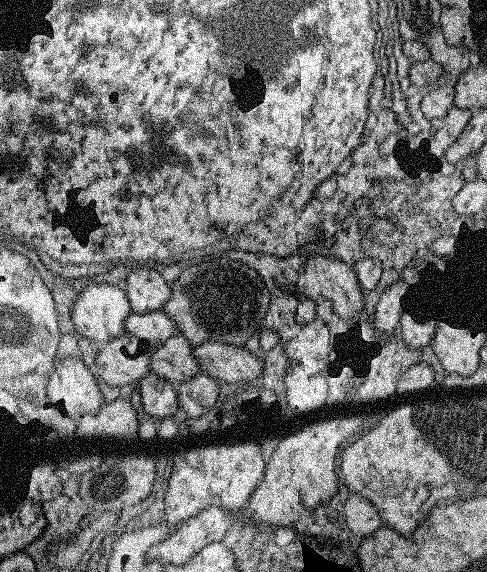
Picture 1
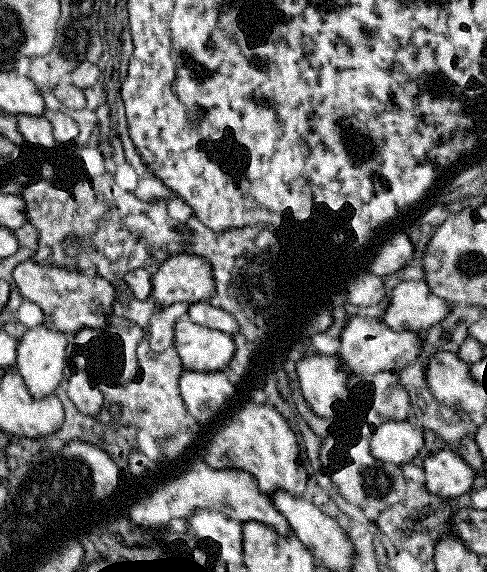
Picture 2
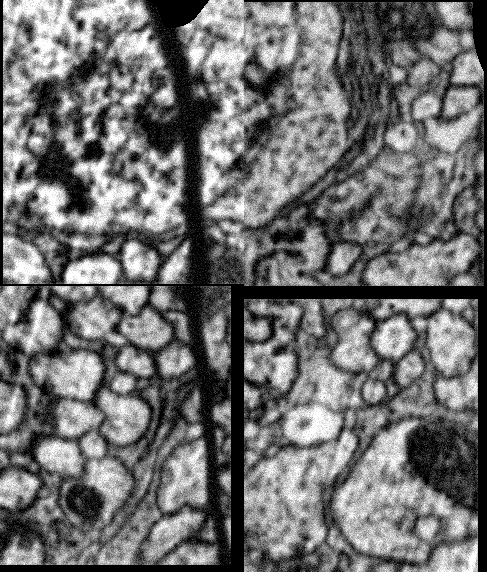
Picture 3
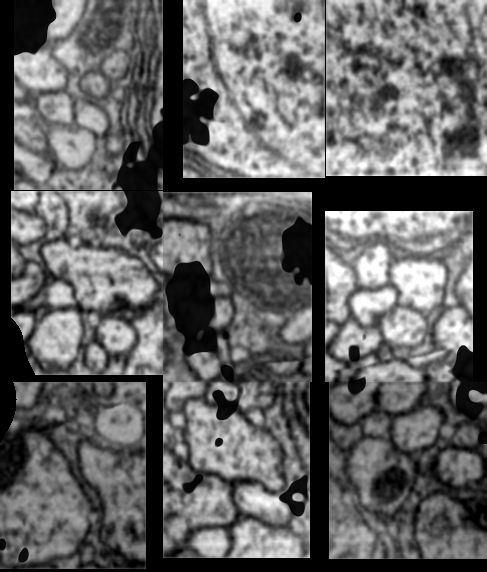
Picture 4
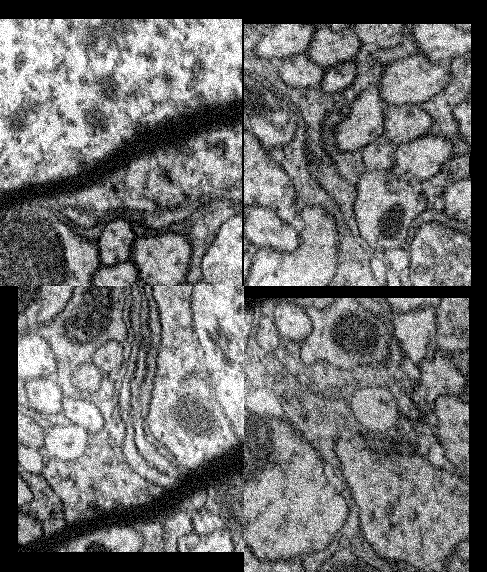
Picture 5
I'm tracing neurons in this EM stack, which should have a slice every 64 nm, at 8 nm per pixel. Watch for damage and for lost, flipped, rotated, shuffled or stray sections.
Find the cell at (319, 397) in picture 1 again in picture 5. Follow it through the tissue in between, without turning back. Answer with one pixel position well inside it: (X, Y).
(414, 332)

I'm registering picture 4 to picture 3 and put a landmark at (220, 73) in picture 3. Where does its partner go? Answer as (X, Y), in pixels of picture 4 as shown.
(277, 35)

